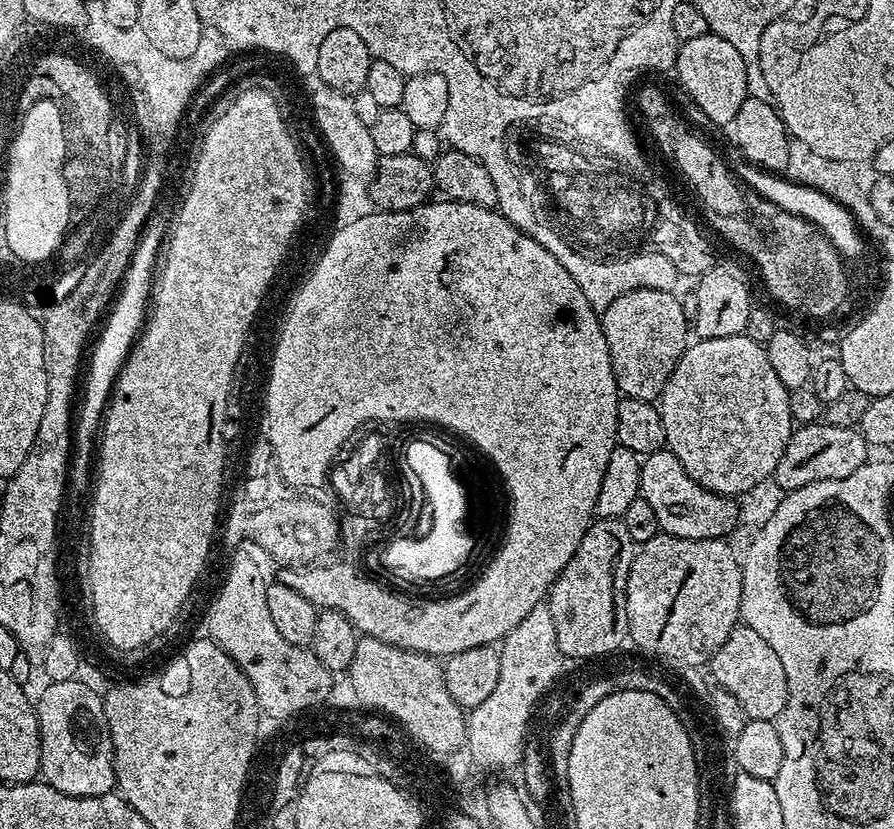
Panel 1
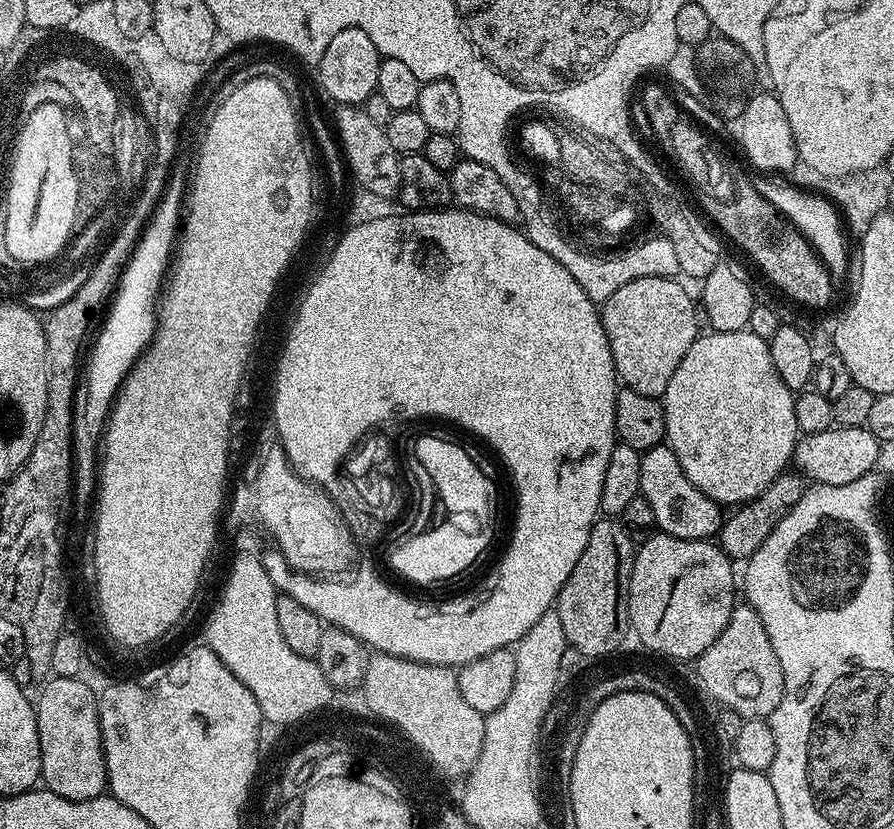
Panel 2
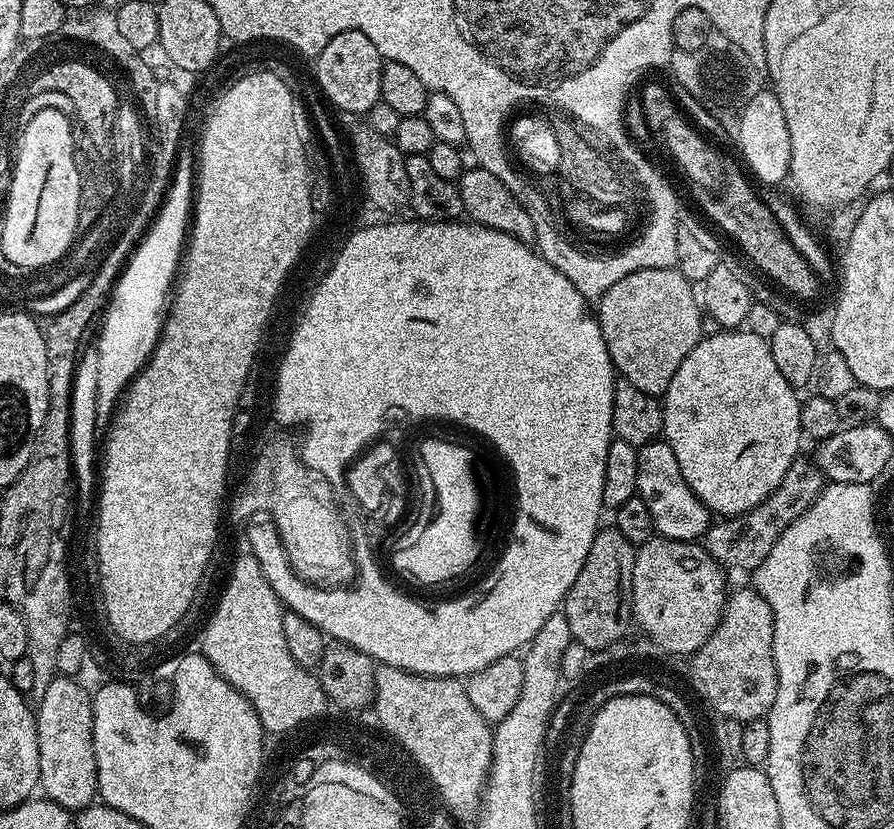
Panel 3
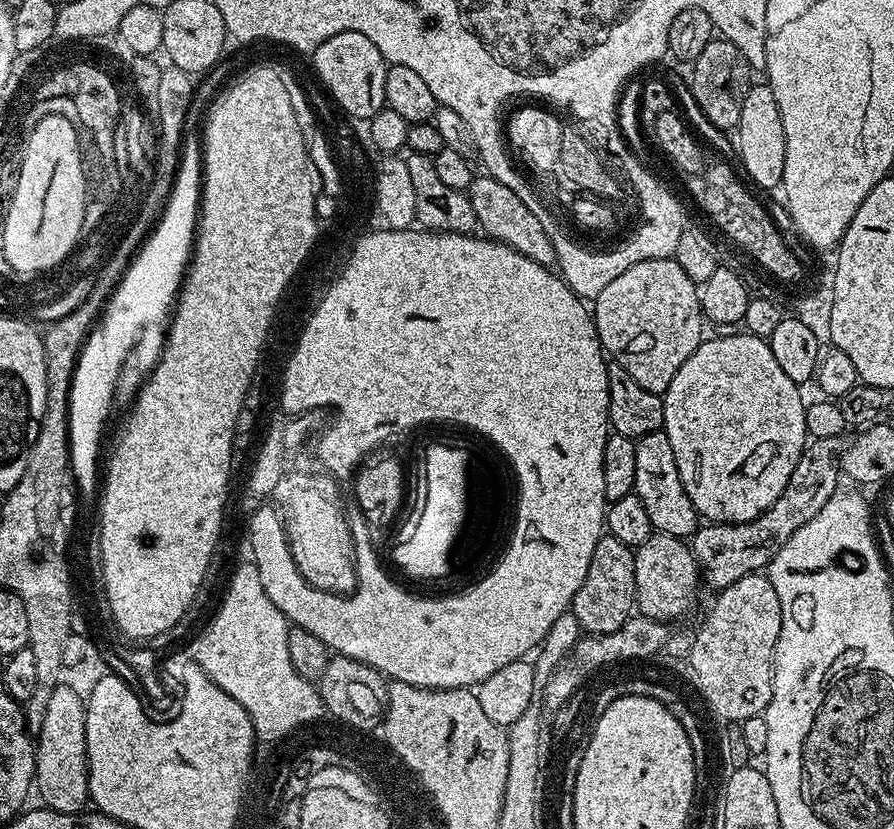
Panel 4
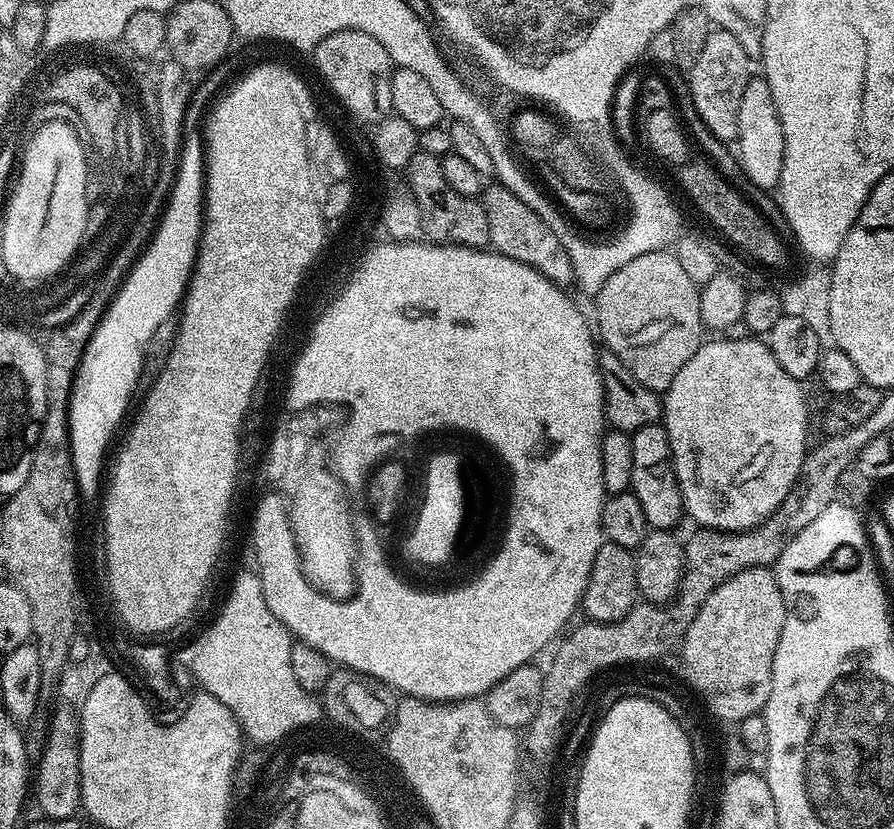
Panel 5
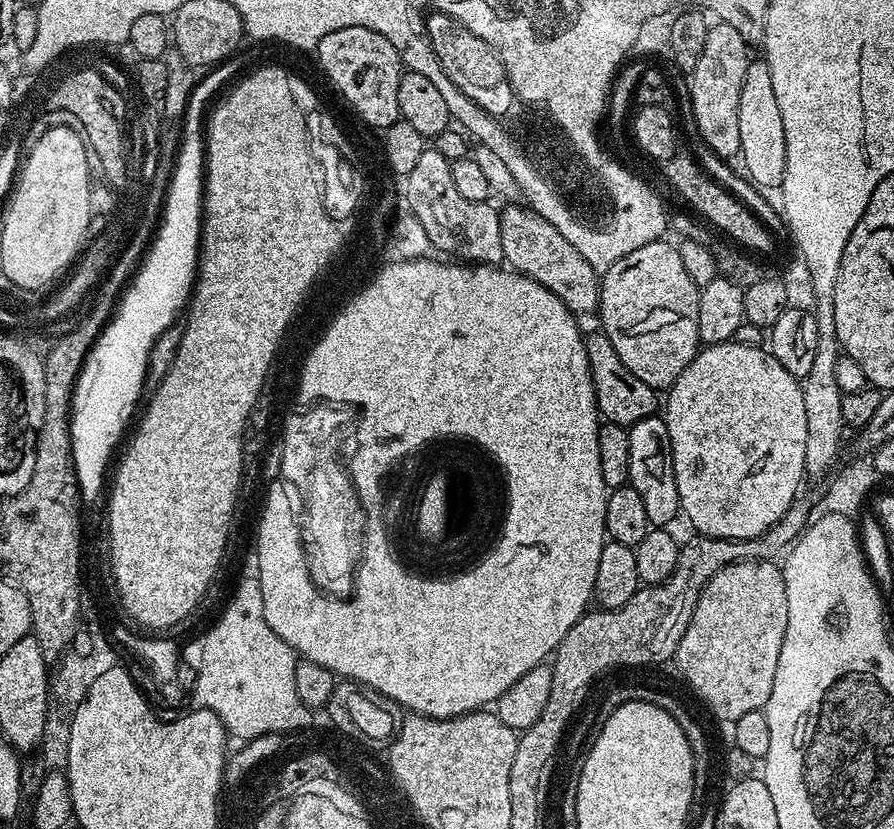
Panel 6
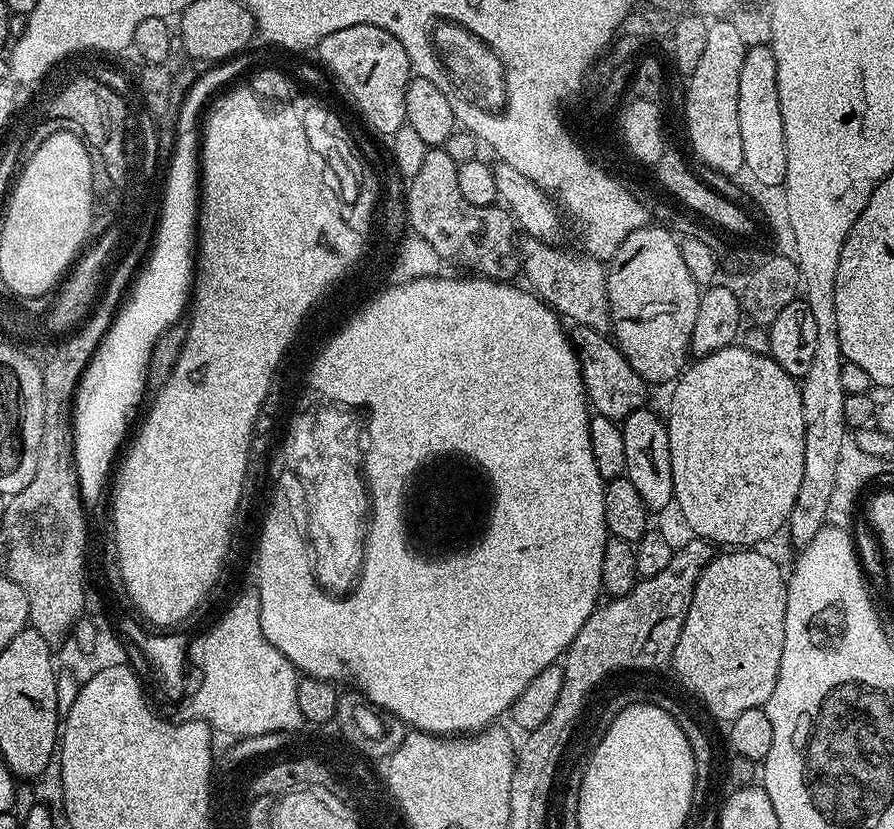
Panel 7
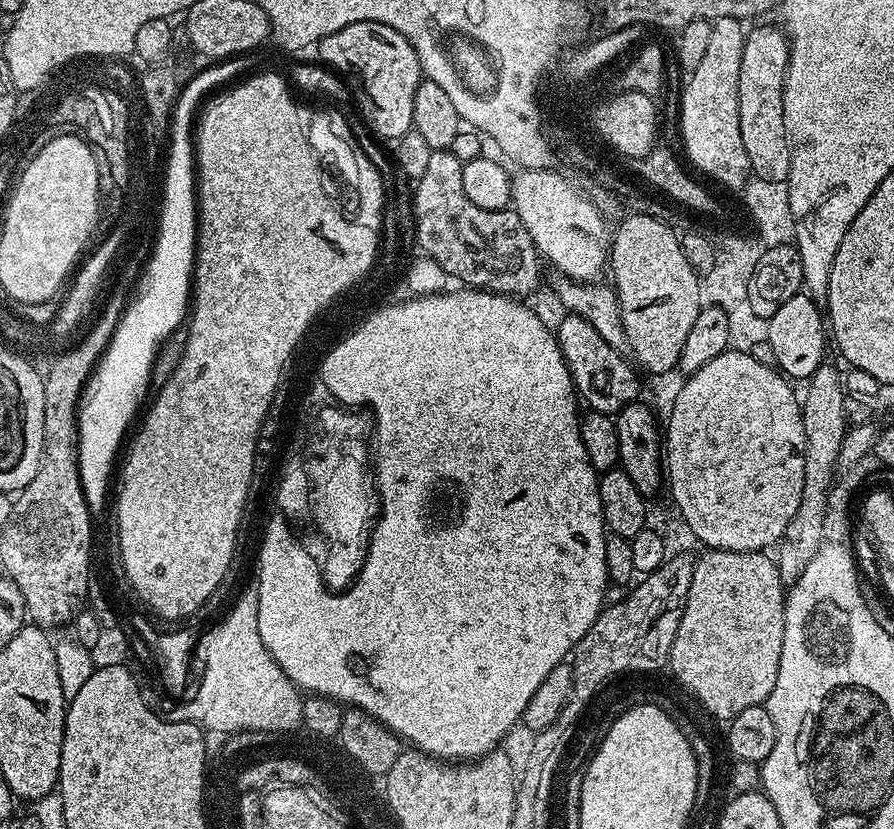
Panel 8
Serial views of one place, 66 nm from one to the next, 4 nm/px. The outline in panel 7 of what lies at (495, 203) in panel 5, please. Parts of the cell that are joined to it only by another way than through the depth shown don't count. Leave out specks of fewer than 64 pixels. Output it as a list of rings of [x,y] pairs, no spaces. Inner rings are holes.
[[[524,238],[519,241],[518,259],[522,265],[522,276],[528,279],[526,281],[527,287],[565,321],[573,320],[571,322],[573,325],[607,333],[612,327],[612,315],[608,301],[608,273],[605,265],[601,261],[591,259],[584,254],[572,257],[566,249],[559,248],[558,245],[559,243],[556,242],[533,238]]]

